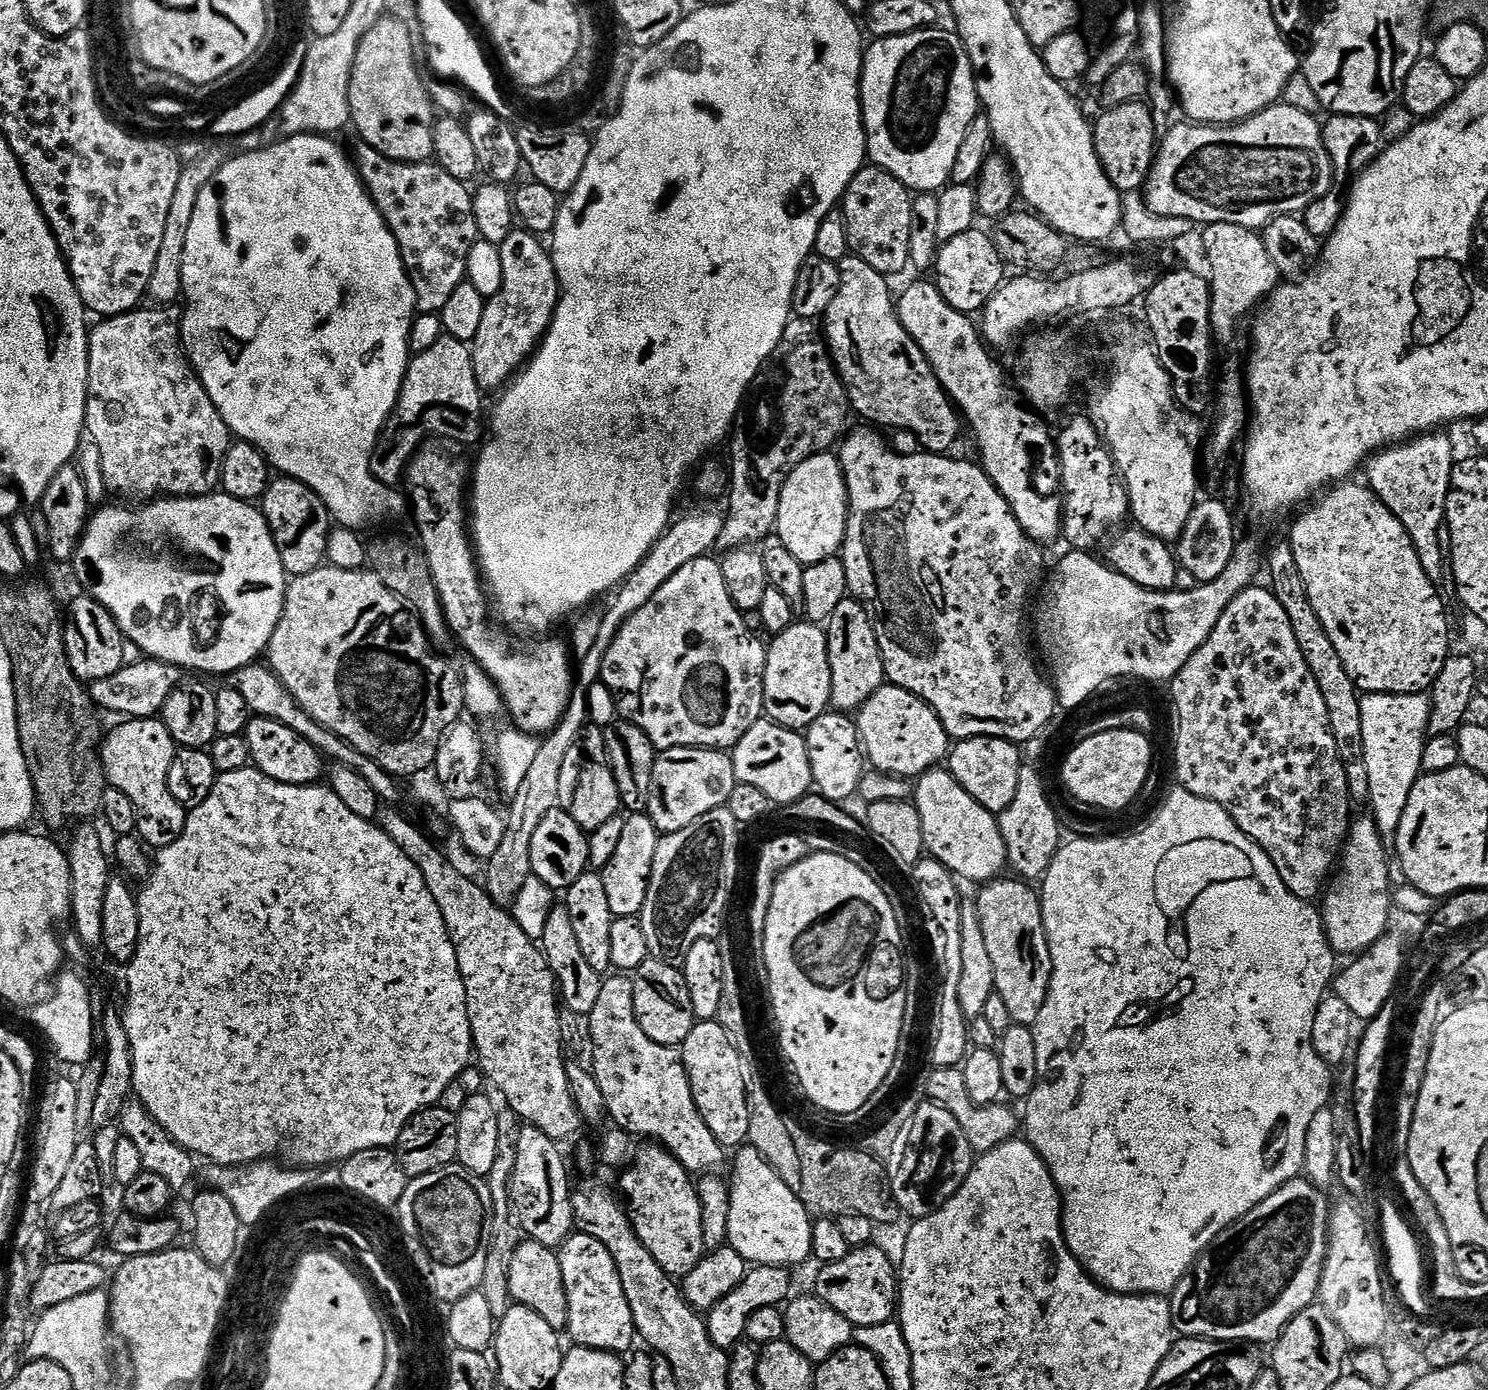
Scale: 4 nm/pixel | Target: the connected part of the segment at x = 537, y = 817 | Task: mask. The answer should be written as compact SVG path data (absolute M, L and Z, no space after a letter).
M723 507L696 508L693 512L686 513L681 520L680 517L673 519L664 532L664 537L653 546L650 554L646 554L644 561L625 578L619 588L615 589L611 597L612 605L603 609L604 617L601 620L595 645L591 647L590 654L578 660L578 669L574 674L575 684L566 714L560 719L559 726L539 741L540 749L535 755L530 770L527 771L526 778L522 781L522 786L510 797L512 809L506 812L502 842L493 856L486 860L486 866L488 866L486 887L495 904L512 906L522 886L525 886L526 880L533 875L530 842L534 842L534 833L542 823L542 818L546 818L546 814L550 814L550 810L554 810L559 805L558 777L562 775L562 761L566 759L570 746L578 742L578 734L582 734L582 730L589 723L588 687L591 684L601 683L600 671L604 665L606 650L610 650L610 644L614 642L614 638L618 638L618 632L622 630L624 623L635 612L642 610L642 606L646 606L646 602L650 602L654 594L658 594L658 586L663 586L669 578L674 578L674 574L678 574L678 570L686 566L686 562L694 562L694 558L709 555L713 551L712 547L715 549L719 545L725 515Z

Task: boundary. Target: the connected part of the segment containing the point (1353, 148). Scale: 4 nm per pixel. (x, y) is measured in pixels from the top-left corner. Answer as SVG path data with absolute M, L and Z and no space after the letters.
M1329 115L1323 121L1322 131L1324 145L1332 159L1332 185L1322 198L1318 198L1302 214L1306 230L1310 234L1327 238L1336 229L1340 215L1348 204L1348 195L1352 192L1352 185L1369 166L1376 161L1382 151L1382 137L1380 134L1380 120L1371 116L1338 116Z

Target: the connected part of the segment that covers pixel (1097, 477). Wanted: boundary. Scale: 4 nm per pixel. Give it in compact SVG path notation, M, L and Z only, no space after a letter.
M1087 415L1070 417L1060 436L1058 432L1054 443L1060 458L1062 492L1065 497L1070 498L1066 504L1063 535L1066 540L1068 536L1069 542L1076 547L1073 549L1096 550L1092 548L1099 546L1100 539L1102 544L1109 533L1125 523L1124 519L1129 519L1128 492L1124 489L1120 473L1116 471L1116 464L1103 435L1092 425Z

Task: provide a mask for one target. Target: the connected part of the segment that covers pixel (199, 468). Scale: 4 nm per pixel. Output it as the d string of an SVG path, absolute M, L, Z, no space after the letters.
M172 306L137 307L131 312L123 312L121 316L109 316L99 321L100 325L93 327L88 333L88 361L90 362L90 378L88 379L88 418L86 432L91 443L98 446L102 458L102 474L109 489L114 493L121 492L124 496L140 496L136 498L160 498L174 496L210 496L221 487L220 475L224 469L224 459L229 448L234 443L234 437L229 432L222 414L214 406L210 394L197 378L192 364L188 361L188 353L180 338L181 313Z

